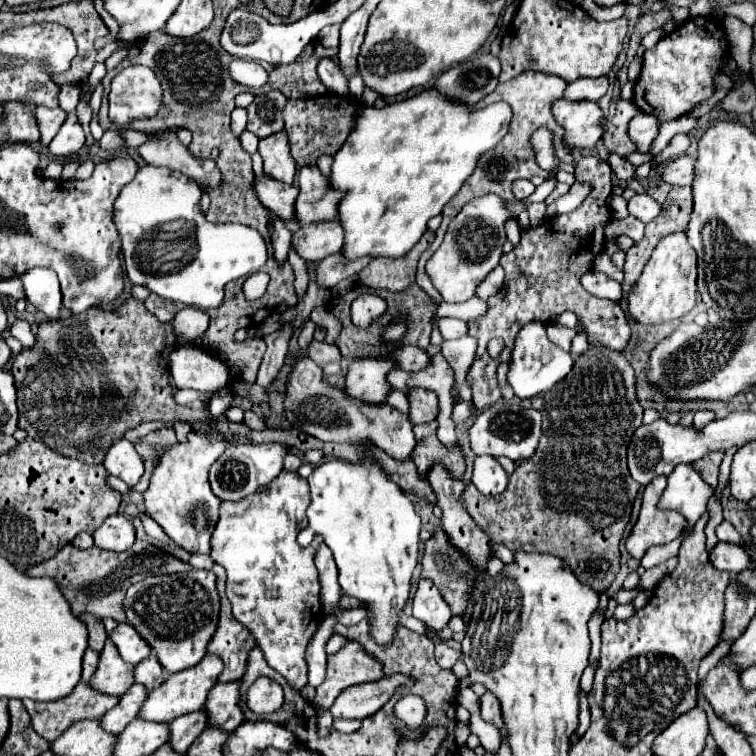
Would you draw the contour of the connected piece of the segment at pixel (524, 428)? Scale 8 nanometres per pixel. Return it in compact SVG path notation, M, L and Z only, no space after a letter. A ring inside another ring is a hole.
M498 400L496 404L484 408L476 418L474 426L470 428L470 444L478 456L480 454L506 456L516 462L534 456L540 434L542 434L542 414L538 410L526 408L518 400L506 400L506 402Z

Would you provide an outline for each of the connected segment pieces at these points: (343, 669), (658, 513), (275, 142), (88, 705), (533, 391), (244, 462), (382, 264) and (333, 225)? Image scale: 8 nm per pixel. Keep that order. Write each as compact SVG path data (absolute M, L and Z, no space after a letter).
M346 642L344 648L340 648L336 654L328 656L328 672L326 672L326 680L316 688L316 698L312 702L312 706L316 708L318 714L322 714L324 710L328 710L336 696L354 684L362 684L362 682L376 682L384 676L382 672L382 664L368 656L368 652L364 652L362 644L356 642Z
M658 476L644 490L642 510L630 538L626 540L626 550L632 558L642 558L650 546L668 544L682 534L686 528L684 516L672 510L660 510L658 500L666 486L666 476Z
M284 132L262 138L258 144L258 152L264 160L264 174L272 176L272 180L292 184L296 174L296 162L288 150L288 138Z
M80 682L70 696L56 702L36 704L34 710L30 710L32 726L40 736L52 742L60 734L64 734L74 722L84 718L100 718L118 702L120 696L102 694L86 682Z
M530 322L516 336L516 348L512 352L508 382L514 388L514 394L522 400L532 398L544 390L550 390L554 384L564 380L568 372L572 372L574 358L570 352L564 352L560 346L552 344L544 332L544 324Z
M268 442L268 444L252 444L252 446L236 446L226 450L216 464L210 468L210 486L212 492L220 498L220 500L242 500L248 494L256 492L260 486L266 486L268 482L272 482L284 468L284 456L290 452L290 448L286 444L276 444L276 442Z
M426 236L420 238L420 244L408 252L408 256L400 260L370 260L370 264L358 274L358 280L370 288L386 288L390 292L406 290L414 284L416 264L420 254L430 246L430 240Z
M340 220L306 224L294 234L294 246L308 262L324 260L344 248L344 228Z

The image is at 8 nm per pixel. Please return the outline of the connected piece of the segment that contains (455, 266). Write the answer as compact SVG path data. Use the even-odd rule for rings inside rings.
M496 194L478 196L476 200L470 200L452 218L440 248L426 264L426 274L440 292L442 300L450 304L460 304L476 294L476 286L482 282L482 268L484 276L488 276L500 264L500 258L504 254L502 246L506 242L504 226L510 218L514 216L512 212L508 212L508 204L504 204L504 200L500 200Z

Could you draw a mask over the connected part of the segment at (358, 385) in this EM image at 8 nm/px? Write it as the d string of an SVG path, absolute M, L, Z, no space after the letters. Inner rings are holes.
M394 350L352 362L344 376L344 392L348 392L352 400L360 400L366 404L384 404L388 392L392 392L392 384L386 376L396 368L396 360L392 360L392 354Z

